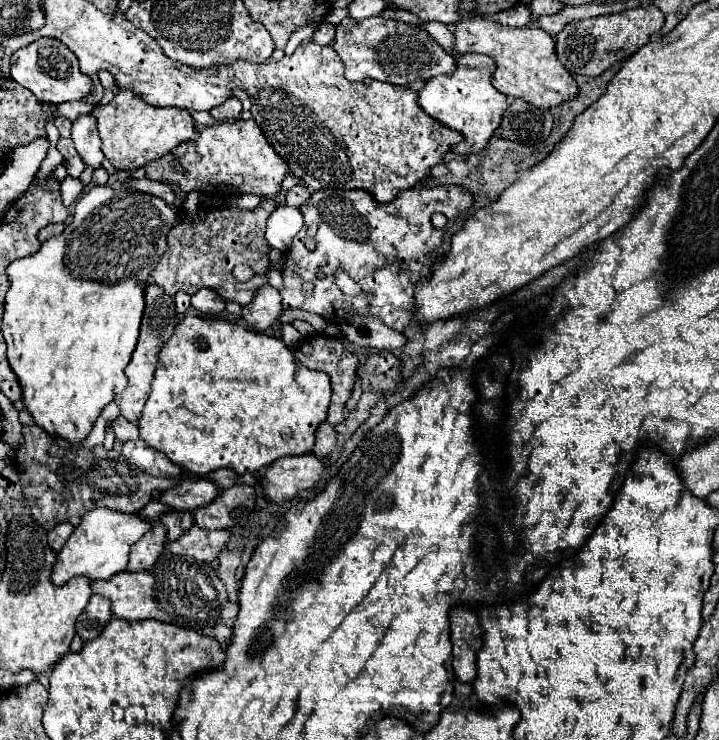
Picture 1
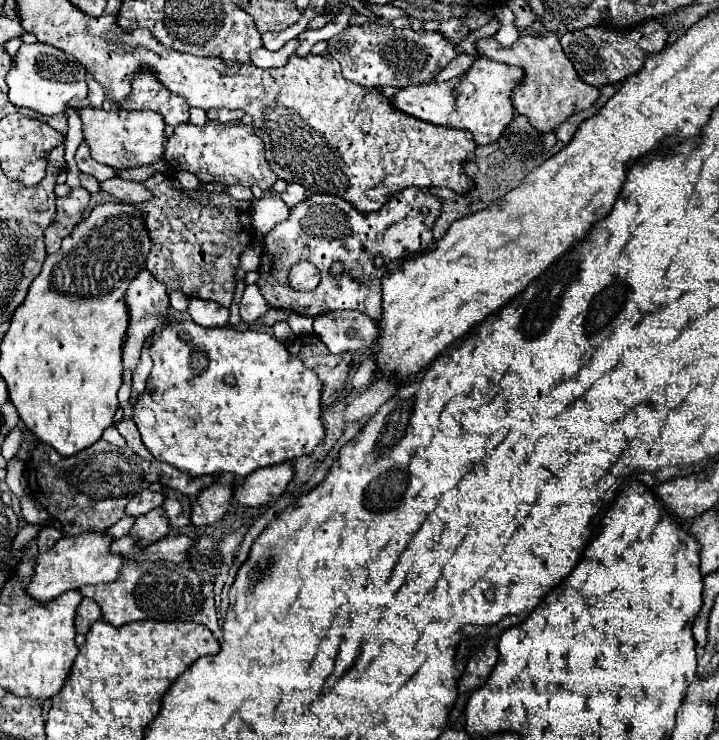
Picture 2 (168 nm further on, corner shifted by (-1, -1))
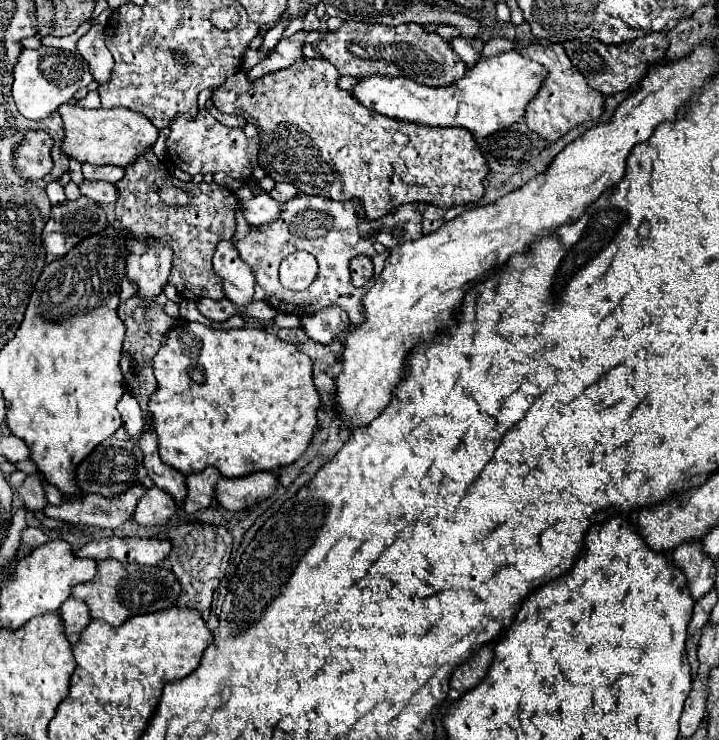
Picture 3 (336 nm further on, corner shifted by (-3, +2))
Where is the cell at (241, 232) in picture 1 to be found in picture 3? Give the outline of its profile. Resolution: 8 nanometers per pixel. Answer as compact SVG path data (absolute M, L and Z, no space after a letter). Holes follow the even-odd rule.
M145 149L143 155L135 159L135 165L127 165L125 177L117 183L119 199L115 203L115 213L117 219L121 221L123 227L133 231L139 237L155 235L157 239L169 243L173 249L173 267L169 275L169 283L177 287L179 295L183 299L223 299L221 291L221 279L215 275L211 267L211 259L215 253L215 245L221 239L231 239L235 233L235 205L237 199L235 195L227 189L217 185L215 181L211 183L183 183L175 179L169 169L153 155L151 149ZM161 185L183 185L183 191L191 195L191 205L187 207L167 207L159 201L159 187Z

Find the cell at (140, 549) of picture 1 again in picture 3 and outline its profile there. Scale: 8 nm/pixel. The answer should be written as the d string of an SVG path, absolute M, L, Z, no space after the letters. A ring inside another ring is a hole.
M151 487L139 499L133 519L143 527L165 525L169 521L169 517L175 513L175 509L177 509L177 505L167 491Z

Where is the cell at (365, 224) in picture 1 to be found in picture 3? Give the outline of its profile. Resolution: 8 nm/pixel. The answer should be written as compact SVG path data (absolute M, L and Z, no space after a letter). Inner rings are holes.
M299 193L297 197L281 205L281 215L277 221L271 221L269 225L257 225L257 227L251 225L245 239L231 237L231 241L239 251L239 257L251 267L257 285L261 285L261 289L265 291L265 301L273 309L281 313L293 313L293 315L311 315L319 309L337 305L349 315L351 325L357 327L363 321L361 297L365 295L365 287L357 289L351 283L349 261L355 255L367 255L369 259L375 259L373 261L375 277L379 277L385 261L379 261L379 253L375 251L373 245L381 243L385 249L391 249L399 243L423 237L419 209L421 209L419 203L407 203L395 209L395 213L389 213L377 221L367 221L359 217L355 209L345 207L341 201ZM395 229L401 229L401 233L393 235ZM297 249L305 249L307 253L313 253L313 257L319 263L317 279L305 291L289 291L279 283L281 259L285 259L289 253Z

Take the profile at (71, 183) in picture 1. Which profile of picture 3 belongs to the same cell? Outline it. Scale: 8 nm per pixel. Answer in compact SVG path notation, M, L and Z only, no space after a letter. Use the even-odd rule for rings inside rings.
M55 181L55 183L51 183L51 185L47 185L47 195L49 195L49 201L51 201L51 205L55 207L55 205L61 205L61 203L65 203L65 193L63 193L63 187Z

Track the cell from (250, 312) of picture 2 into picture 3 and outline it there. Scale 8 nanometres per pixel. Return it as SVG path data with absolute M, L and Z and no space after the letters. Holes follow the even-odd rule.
M221 241L215 249L213 255L213 269L215 273L221 277L223 281L223 293L229 301L233 301L235 305L247 305L253 301L253 289L255 289L255 277L251 275L251 267L247 263L241 261L235 245L231 241Z

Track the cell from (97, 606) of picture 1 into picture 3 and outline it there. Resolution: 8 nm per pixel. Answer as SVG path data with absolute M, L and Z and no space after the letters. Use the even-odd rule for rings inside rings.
M69 597L61 607L59 607L59 617L63 621L65 633L81 633L85 629L85 625L91 621L89 617L89 609L83 601Z

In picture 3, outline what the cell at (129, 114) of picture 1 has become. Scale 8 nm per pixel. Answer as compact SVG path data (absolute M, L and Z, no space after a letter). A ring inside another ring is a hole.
M65 103L57 111L63 119L63 129L65 129L61 151L69 159L75 159L81 163L127 167L129 163L135 161L135 157L139 153L143 153L145 147L149 147L157 141L157 133L159 133L157 127L151 121L147 121L145 115L123 109L123 107L81 109L77 105Z

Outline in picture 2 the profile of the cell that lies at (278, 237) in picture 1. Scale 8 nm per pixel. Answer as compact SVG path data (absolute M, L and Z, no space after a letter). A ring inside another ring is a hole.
M265 196L255 200L253 204L253 226L259 234L267 234L271 228L275 228L279 222L287 220L291 210L287 204L277 196Z

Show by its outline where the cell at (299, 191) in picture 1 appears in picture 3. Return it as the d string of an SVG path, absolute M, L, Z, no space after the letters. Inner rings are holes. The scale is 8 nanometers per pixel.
M275 183L275 187L269 191L269 195L277 201L277 203L285 203L289 199L293 199L297 195L297 189L289 183Z

